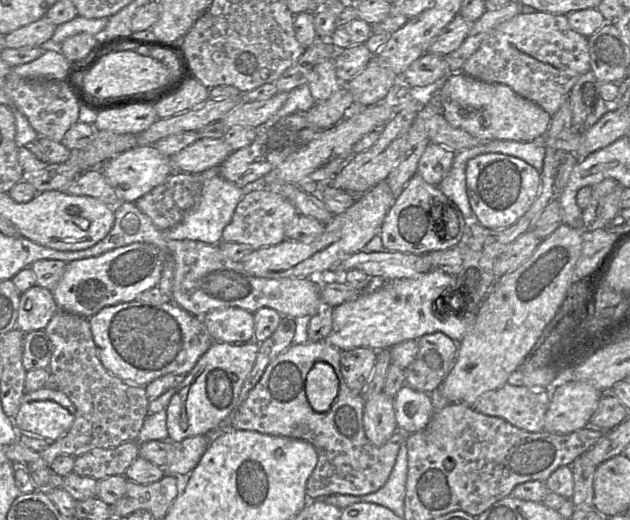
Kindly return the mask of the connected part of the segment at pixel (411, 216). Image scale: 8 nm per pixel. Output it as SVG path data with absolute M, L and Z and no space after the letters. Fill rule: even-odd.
M416 172L387 211L379 234L382 244L387 251L423 255L431 251L456 247L459 244L459 240L462 240L463 224L466 223L459 207L452 200L448 199L437 186L427 183ZM436 202L442 202L457 211L455 213L459 221L459 232L456 237L450 240L437 237L436 235L436 228L432 224L432 207Z

